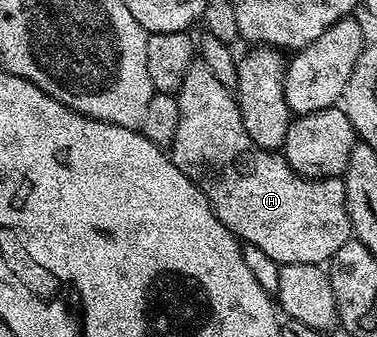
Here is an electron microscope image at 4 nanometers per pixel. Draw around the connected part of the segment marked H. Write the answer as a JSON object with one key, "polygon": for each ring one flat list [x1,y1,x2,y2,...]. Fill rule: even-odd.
{"polygon":[[196,59,189,67,189,71,185,71,185,83,181,83,177,96,179,99,179,122,177,123,177,135,169,146,171,161,203,192,205,199,209,199,217,219,221,219,221,223,225,223,225,227,229,227,229,231,234,237,239,238,240,242,259,247,279,266,292,265,293,263,322,266,324,263,330,262,333,255,337,255,337,250,340,247,345,247,345,243,352,240,351,220,347,210,347,196,345,195,345,183,342,176,324,177,322,179,303,177,297,171,293,171,293,167,289,167,287,158,283,156,282,152,257,147,257,143,253,143,253,139,249,139,249,135,245,131,245,123,241,119,236,94,232,90,226,89,221,83,217,83,213,71,209,71,209,67,205,67,202,59]]}

